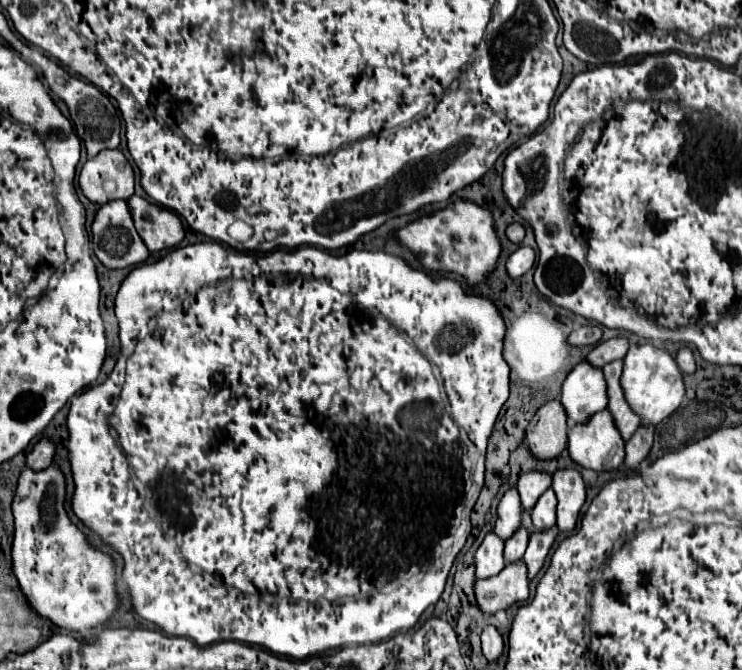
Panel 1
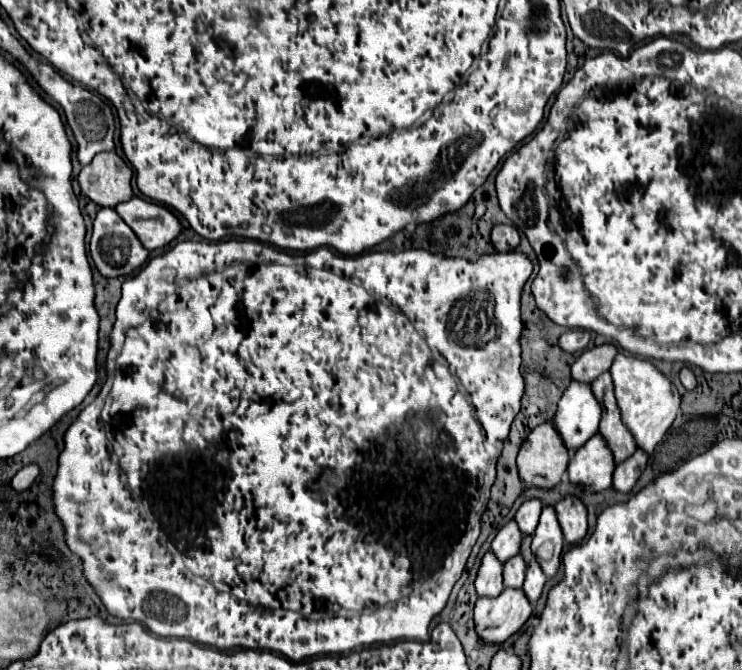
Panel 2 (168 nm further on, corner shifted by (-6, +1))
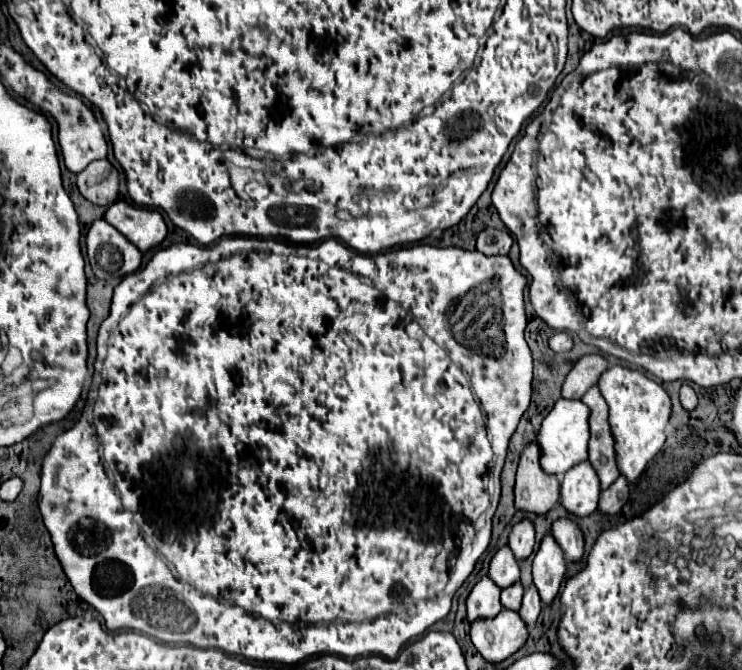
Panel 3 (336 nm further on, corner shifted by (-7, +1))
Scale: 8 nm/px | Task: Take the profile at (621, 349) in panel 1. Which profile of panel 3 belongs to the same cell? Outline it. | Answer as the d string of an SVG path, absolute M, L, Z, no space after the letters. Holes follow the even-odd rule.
M587 354L577 360L563 384L563 398L581 398L593 384L597 384L601 372L607 370L607 360L601 354Z

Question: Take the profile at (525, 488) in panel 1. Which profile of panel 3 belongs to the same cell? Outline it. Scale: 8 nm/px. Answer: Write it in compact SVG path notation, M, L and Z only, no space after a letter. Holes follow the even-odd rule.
M523 518L521 522L517 522L509 534L509 546L515 554L517 560L527 558L533 552L535 546L535 526L531 520Z

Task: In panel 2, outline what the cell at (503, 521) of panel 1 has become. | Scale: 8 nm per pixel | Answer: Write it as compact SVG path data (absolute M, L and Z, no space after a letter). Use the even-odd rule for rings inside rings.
M508 522L494 538L492 542L492 552L494 556L504 564L508 562L508 558L516 556L520 552L520 540L522 540L522 534L520 530L516 530L516 522Z

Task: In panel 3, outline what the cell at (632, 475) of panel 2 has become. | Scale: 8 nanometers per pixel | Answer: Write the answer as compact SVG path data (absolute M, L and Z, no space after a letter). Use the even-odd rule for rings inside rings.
M619 476L607 490L601 492L599 510L603 510L605 514L619 512L623 504L629 500L629 492L631 492L631 482L625 476Z

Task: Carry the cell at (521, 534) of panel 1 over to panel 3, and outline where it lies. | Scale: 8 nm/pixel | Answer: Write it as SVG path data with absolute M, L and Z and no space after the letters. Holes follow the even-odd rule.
M515 582L515 584L501 590L501 604L509 610L519 610L521 598L523 598L523 584L521 582Z

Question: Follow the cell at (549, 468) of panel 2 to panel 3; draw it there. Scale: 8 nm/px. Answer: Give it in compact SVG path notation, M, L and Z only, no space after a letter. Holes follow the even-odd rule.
M531 442L525 446L515 482L515 506L525 512L545 514L561 498L561 482L557 474L547 474L541 468L541 446Z

